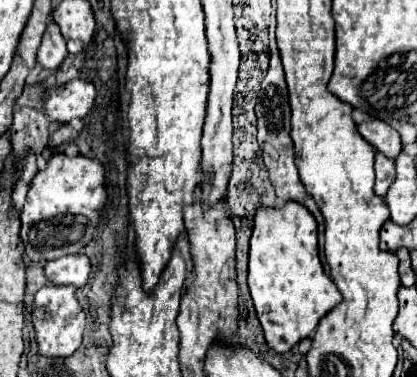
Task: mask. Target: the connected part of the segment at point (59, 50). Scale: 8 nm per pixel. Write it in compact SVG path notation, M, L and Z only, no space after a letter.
M49 23L41 41L41 47L37 51L37 63L45 69L55 69L63 63L67 57L67 45L61 37L61 31L57 29L57 23Z

